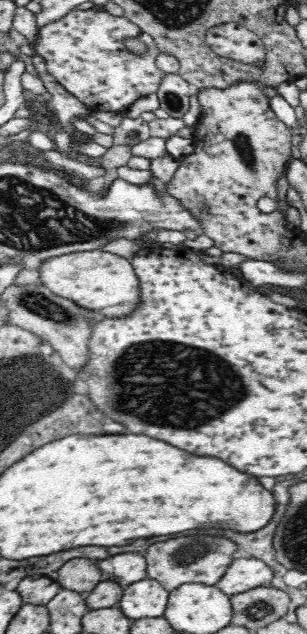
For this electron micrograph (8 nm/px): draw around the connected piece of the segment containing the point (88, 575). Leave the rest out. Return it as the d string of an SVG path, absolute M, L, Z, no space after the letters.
M75 558L57 570L57 582L65 590L89 592L95 588L95 584L101 582L101 572L93 560Z

